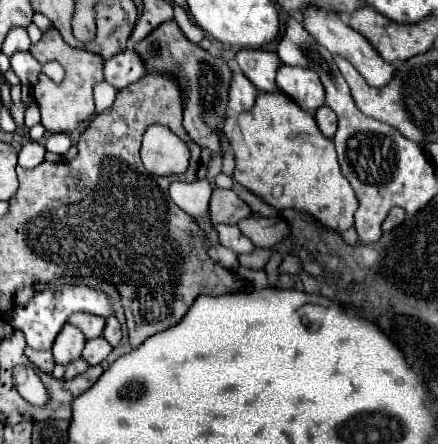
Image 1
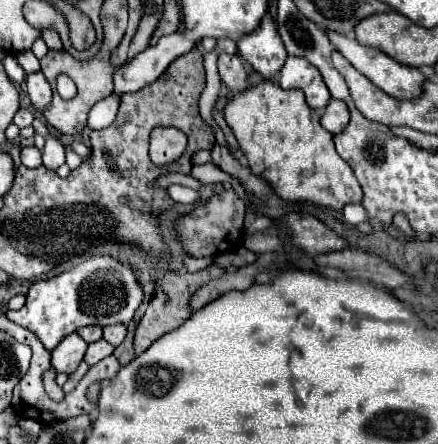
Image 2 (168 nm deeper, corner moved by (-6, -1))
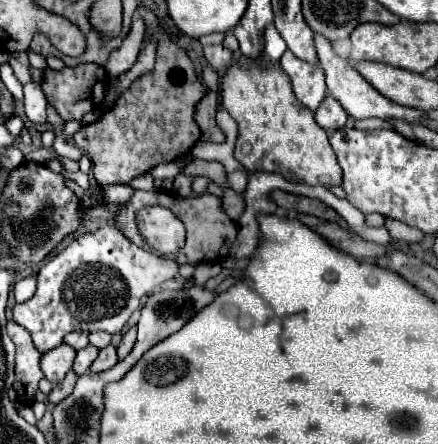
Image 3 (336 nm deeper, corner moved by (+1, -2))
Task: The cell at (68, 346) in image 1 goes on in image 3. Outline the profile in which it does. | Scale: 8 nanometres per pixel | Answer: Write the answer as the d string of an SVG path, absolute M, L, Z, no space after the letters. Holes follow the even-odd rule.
M60 344L58 348L54 348L54 350L50 350L50 352L46 352L46 354L42 356L40 368L42 368L44 376L46 376L52 384L56 384L56 382L60 382L60 380L66 376L66 372L72 368L74 356L76 356L76 350L74 350L72 346Z

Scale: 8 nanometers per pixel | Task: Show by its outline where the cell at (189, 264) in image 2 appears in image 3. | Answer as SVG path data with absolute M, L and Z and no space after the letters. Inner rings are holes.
M106 226L94 234L80 236L62 254L46 262L38 272L36 294L16 304L12 318L30 332L40 354L60 346L64 336L72 330L106 330L116 334L140 308L140 300L162 282L176 278L178 270L180 264L176 260L140 248L120 230Z

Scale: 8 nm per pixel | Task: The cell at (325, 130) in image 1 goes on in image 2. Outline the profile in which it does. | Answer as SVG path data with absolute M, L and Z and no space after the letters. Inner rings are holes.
M331 99L329 105L325 107L323 115L321 115L321 125L329 131L329 133L339 133L347 127L349 123L349 107L345 101L337 101L337 99Z

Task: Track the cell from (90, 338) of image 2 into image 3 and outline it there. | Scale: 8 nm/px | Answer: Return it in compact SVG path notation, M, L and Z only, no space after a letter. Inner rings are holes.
M70 332L68 336L64 336L64 342L70 344L72 348L76 348L76 350L82 350L82 348L86 348L90 344L86 332Z

